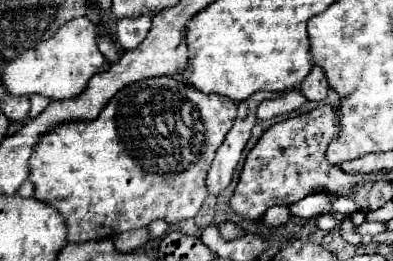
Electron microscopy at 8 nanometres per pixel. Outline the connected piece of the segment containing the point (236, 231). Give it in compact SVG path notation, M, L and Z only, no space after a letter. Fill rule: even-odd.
M225 221L225 223L221 223L221 225L219 225L219 233L221 233L221 237L223 237L225 241L233 241L233 239L241 237L245 231L243 231L243 227L241 227L241 225L231 223L231 221Z

